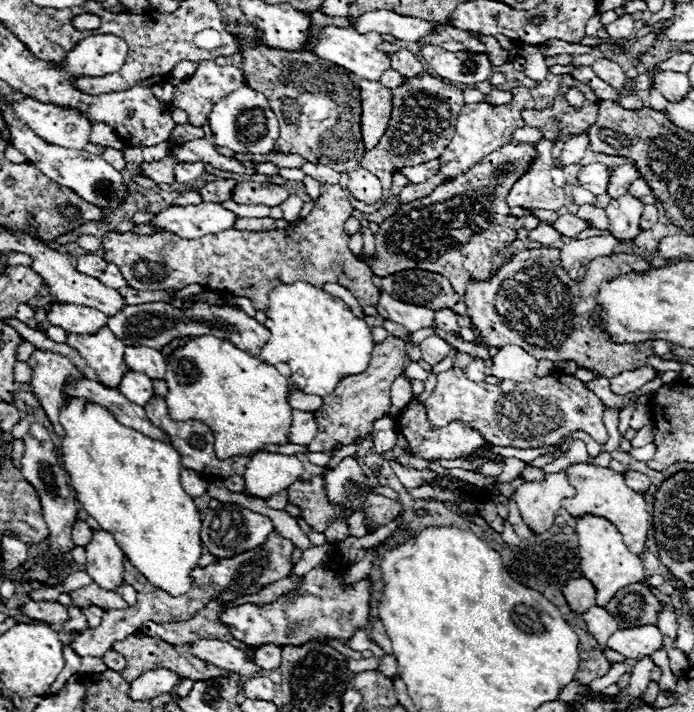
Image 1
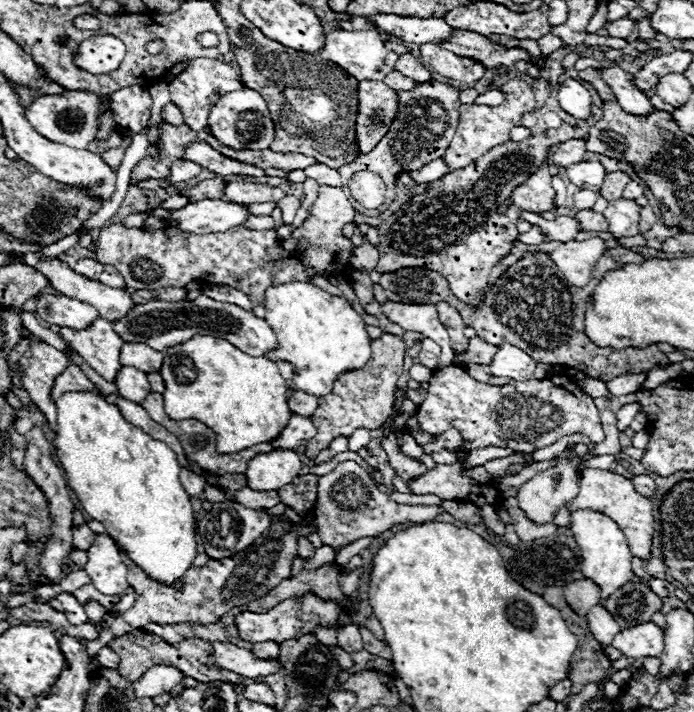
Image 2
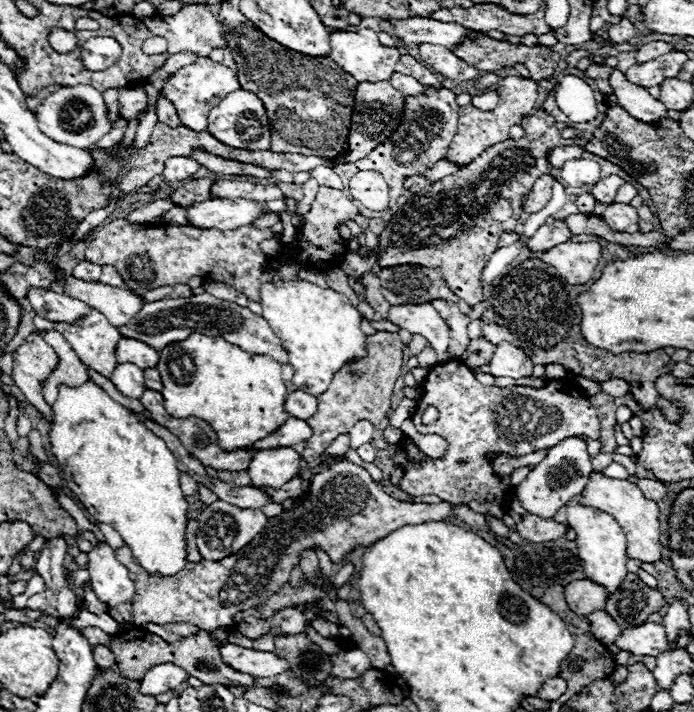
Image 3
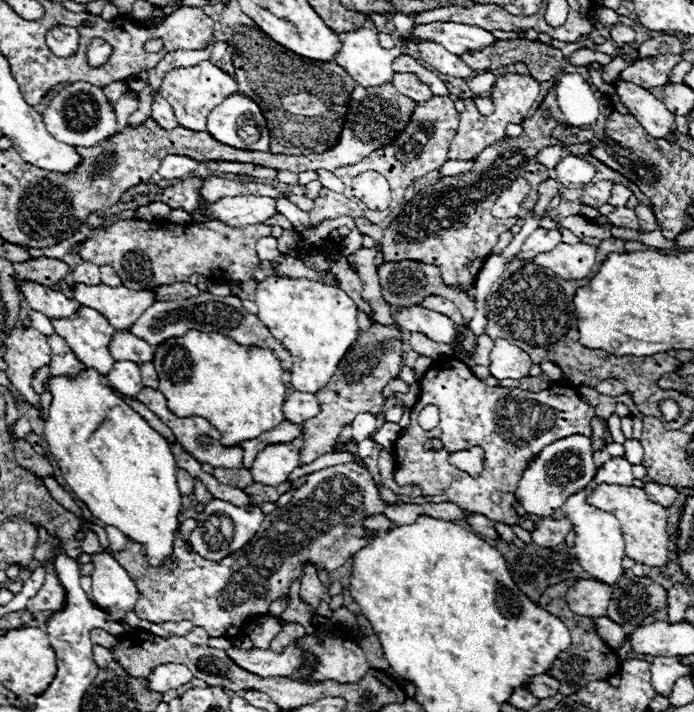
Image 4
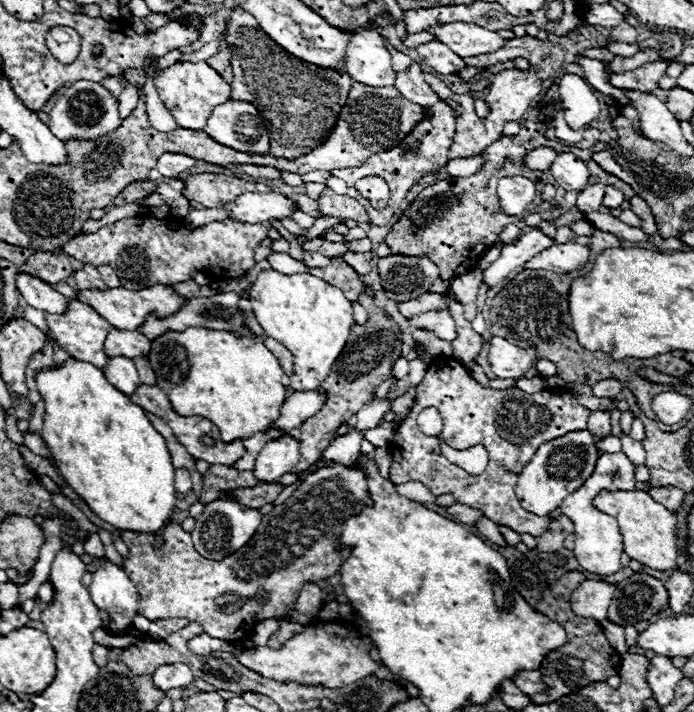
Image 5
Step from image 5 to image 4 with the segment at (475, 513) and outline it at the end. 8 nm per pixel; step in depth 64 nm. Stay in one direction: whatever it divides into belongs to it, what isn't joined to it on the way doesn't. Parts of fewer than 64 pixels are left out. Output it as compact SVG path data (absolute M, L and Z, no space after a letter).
M338 464L308 474L306 484L294 492L292 500L270 512L260 532L240 552L220 562L198 556L180 532L174 534L172 562L178 564L174 570L150 566L144 546L130 538L126 538L126 548L116 552L116 560L126 568L138 588L140 598L134 608L138 618L156 624L190 620L194 626L202 626L212 638L234 638L244 634L248 618L268 614L268 606L274 600L290 594L290 584L304 574L304 562L312 562L318 572L332 572L364 548L362 520L374 512L384 512L394 526L412 524L418 514L466 522L466 510L460 510L452 502L386 506L378 496L372 476L362 466Z

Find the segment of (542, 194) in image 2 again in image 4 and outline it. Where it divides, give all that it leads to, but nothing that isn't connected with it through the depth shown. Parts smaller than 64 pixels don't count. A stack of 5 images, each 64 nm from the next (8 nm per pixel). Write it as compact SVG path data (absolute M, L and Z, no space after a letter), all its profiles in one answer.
M548 178L548 180L544 180L544 182L540 184L540 188L538 188L538 204L536 204L534 210L532 210L532 212L536 212L537 217L544 215L546 206L548 206L550 200L556 196L558 188L560 188L560 184L558 184L556 180L552 180L552 178Z

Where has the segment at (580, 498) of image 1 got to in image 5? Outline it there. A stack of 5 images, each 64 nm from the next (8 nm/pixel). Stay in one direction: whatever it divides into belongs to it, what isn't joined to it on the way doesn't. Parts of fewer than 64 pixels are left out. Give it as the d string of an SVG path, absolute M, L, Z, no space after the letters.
M634 490L634 492L602 492L594 506L610 516L616 516L620 524L620 532L624 538L624 552L638 560L640 564L654 568L654 570L670 570L676 566L678 558L678 536L676 536L676 516L656 500L652 500L646 492Z

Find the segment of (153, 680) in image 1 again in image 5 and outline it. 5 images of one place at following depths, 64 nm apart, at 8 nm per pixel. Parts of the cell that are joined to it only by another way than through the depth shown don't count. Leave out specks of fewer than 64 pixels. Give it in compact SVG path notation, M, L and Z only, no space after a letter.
M176 662L176 664L164 664L160 668L156 668L156 672L152 674L156 688L160 690L170 690L170 688L186 688L192 684L194 680L194 672L190 670L188 664Z

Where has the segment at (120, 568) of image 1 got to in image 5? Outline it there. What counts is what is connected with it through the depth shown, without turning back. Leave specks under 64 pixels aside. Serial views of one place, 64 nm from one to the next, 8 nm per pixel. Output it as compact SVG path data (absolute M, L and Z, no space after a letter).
M104 558L104 564L94 572L90 598L100 610L102 628L110 636L118 636L132 628L132 618L138 614L138 590L124 570Z

